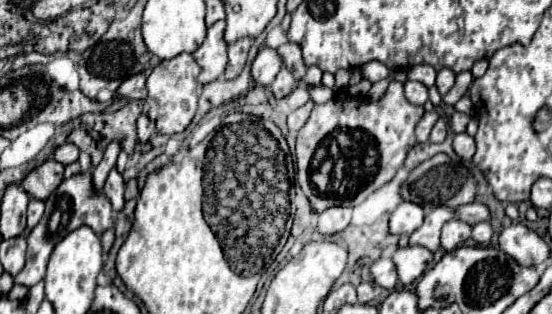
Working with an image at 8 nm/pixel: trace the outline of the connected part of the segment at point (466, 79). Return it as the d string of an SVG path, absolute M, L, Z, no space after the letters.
M471 71L461 72L456 75L455 86L443 96L443 102L445 104L449 104L449 106L453 106L461 96L465 96L467 94L467 90L469 90L469 86L473 82L473 76Z

